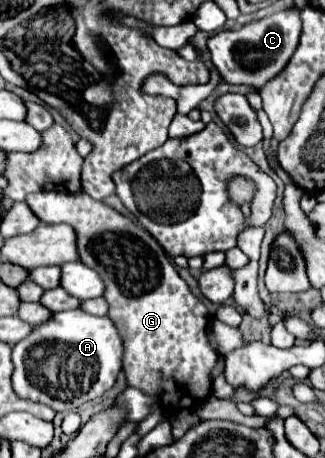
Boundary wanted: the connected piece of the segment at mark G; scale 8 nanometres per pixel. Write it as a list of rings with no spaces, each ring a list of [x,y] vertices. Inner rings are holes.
[[[39,191],[29,193],[25,203],[37,215],[41,223],[67,223],[77,233],[79,261],[95,269],[105,283],[105,301],[109,303],[107,317],[115,323],[123,341],[123,373],[129,387],[141,389],[143,393],[157,397],[163,407],[175,409],[177,403],[187,403],[187,409],[197,407],[211,393],[213,369],[217,365],[217,353],[207,341],[209,313],[207,307],[193,297],[187,283],[179,277],[175,267],[167,261],[165,251],[145,231],[139,229],[129,217],[119,215],[115,209],[101,201],[93,201],[83,191],[77,195],[65,191]]]

